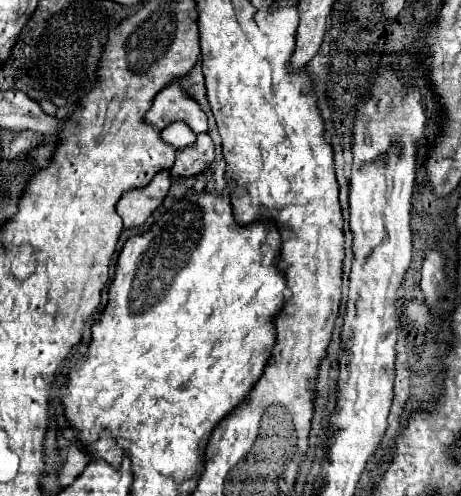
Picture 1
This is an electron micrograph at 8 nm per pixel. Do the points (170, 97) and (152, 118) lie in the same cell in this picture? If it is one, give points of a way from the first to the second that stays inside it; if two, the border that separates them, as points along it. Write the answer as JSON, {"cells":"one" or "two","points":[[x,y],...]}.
{"cells":"one","points":[[163,98]]}

